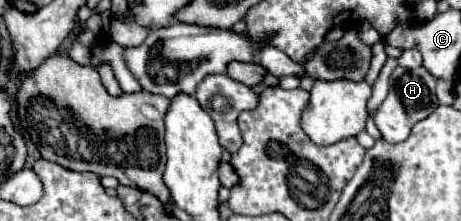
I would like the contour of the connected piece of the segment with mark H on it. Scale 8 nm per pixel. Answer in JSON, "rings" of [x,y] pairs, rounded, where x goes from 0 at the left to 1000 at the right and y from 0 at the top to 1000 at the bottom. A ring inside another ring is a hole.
{"rings":[[[861,303],[848,339],[844,430],[822,475],[822,493],[813,493],[809,538],[813,538],[813,566],[826,593],[826,620],[861,647],[861,638],[874,638],[879,620],[887,620],[892,575],[905,548],[935,520],[948,475],[952,475],[952,457],[948,457],[948,430],[944,430],[944,348],[922,303],[905,303],[905,312]]]}

